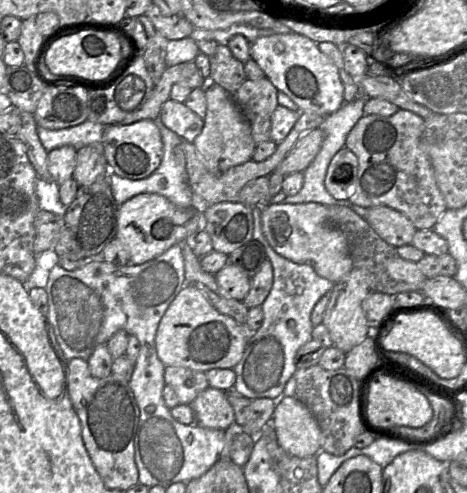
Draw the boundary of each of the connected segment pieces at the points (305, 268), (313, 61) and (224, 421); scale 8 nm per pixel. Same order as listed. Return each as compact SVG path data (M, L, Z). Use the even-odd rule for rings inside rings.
M255 205L253 214L253 239L260 242L273 266L273 286L261 305L264 318L262 326L254 333L248 333L245 351L239 363L233 368L236 382L233 390L246 398L276 399L282 394L286 383L297 370L295 356L298 350L312 338L314 326L311 322L312 310L316 303L334 284L320 277L308 264L294 263L276 253L265 238L261 215L263 206Z
M295 32L259 37L250 42L250 55L277 90L286 94L300 112L329 115L345 103L338 68L310 38Z
M208 387L189 404L195 414L195 422L202 427L226 430L235 424L234 409L227 391Z

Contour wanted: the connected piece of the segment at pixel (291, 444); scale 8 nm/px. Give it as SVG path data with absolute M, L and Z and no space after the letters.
M284 397L273 414L279 445L299 458L322 450L322 433L313 413L296 397Z

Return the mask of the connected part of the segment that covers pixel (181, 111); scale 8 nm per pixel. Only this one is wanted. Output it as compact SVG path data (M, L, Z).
M167 100L161 108L159 118L171 131L176 133L183 141L193 143L201 133L204 119L189 109L185 103Z

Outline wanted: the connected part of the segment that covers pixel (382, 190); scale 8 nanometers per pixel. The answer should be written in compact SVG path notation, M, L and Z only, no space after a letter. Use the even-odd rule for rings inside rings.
M405 109L391 116L362 116L345 143L358 158L358 179L348 200L366 209L387 206L406 216L417 230L432 230L447 209L431 160L422 149L423 131L424 119Z

